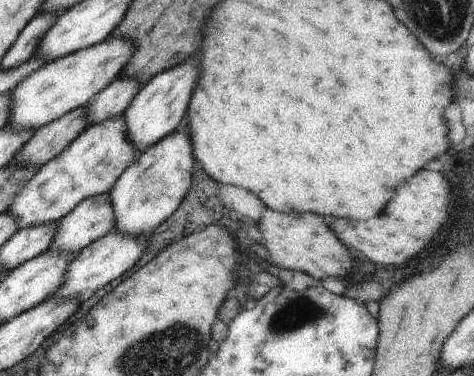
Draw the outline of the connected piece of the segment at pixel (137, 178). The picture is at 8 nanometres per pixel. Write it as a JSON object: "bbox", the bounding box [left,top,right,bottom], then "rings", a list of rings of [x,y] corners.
{"bbox":[110,129,194,234],"rings":[[[176,129],[170,134],[166,134],[162,140],[148,147],[144,152],[138,155],[134,165],[128,166],[122,173],[122,176],[116,180],[114,188],[110,190],[110,200],[114,208],[114,218],[116,218],[116,230],[122,234],[149,234],[156,226],[161,225],[168,216],[172,216],[180,206],[182,199],[190,190],[192,184],[192,170],[194,163],[194,152],[192,152],[192,142],[188,136],[187,129]]]}

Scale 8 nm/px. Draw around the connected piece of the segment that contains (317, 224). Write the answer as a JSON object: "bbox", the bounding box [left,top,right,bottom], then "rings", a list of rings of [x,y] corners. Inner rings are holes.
{"bbox":[256,208,357,280],"rings":[[[264,208],[260,222],[257,222],[256,236],[268,251],[267,261],[278,268],[305,272],[316,280],[324,280],[328,276],[344,278],[354,272],[357,264],[352,264],[348,248],[344,248],[336,232],[327,226],[322,217],[311,212],[281,213]]]}

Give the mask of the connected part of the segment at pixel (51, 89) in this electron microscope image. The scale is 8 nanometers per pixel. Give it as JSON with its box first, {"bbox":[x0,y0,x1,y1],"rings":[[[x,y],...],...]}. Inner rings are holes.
{"bbox":[7,38,136,130],"rings":[[[108,38],[82,48],[72,54],[62,56],[54,61],[47,62],[26,76],[16,88],[10,91],[10,118],[7,126],[14,126],[16,130],[40,127],[60,118],[63,114],[70,112],[102,92],[106,86],[119,77],[122,68],[130,62],[134,56],[136,46],[130,40],[122,38]]]}

